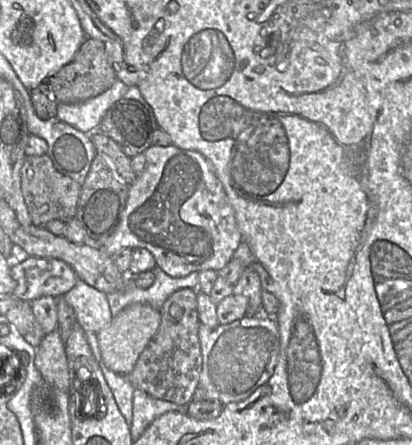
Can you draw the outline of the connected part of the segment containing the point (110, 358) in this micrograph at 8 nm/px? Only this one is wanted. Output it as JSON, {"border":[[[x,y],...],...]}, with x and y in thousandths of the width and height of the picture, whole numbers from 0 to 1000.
{"border":[[[320,683],[272,712],[267,728],[235,746],[245,804],[267,831],[289,840],[313,840],[340,796],[381,746],[391,719],[383,694],[362,683]]]}

